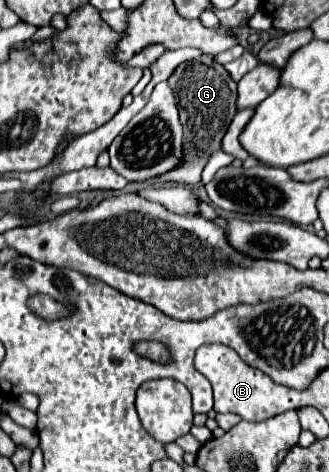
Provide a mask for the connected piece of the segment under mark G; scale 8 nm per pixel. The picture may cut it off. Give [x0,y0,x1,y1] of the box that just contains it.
[142,56,236,186]

